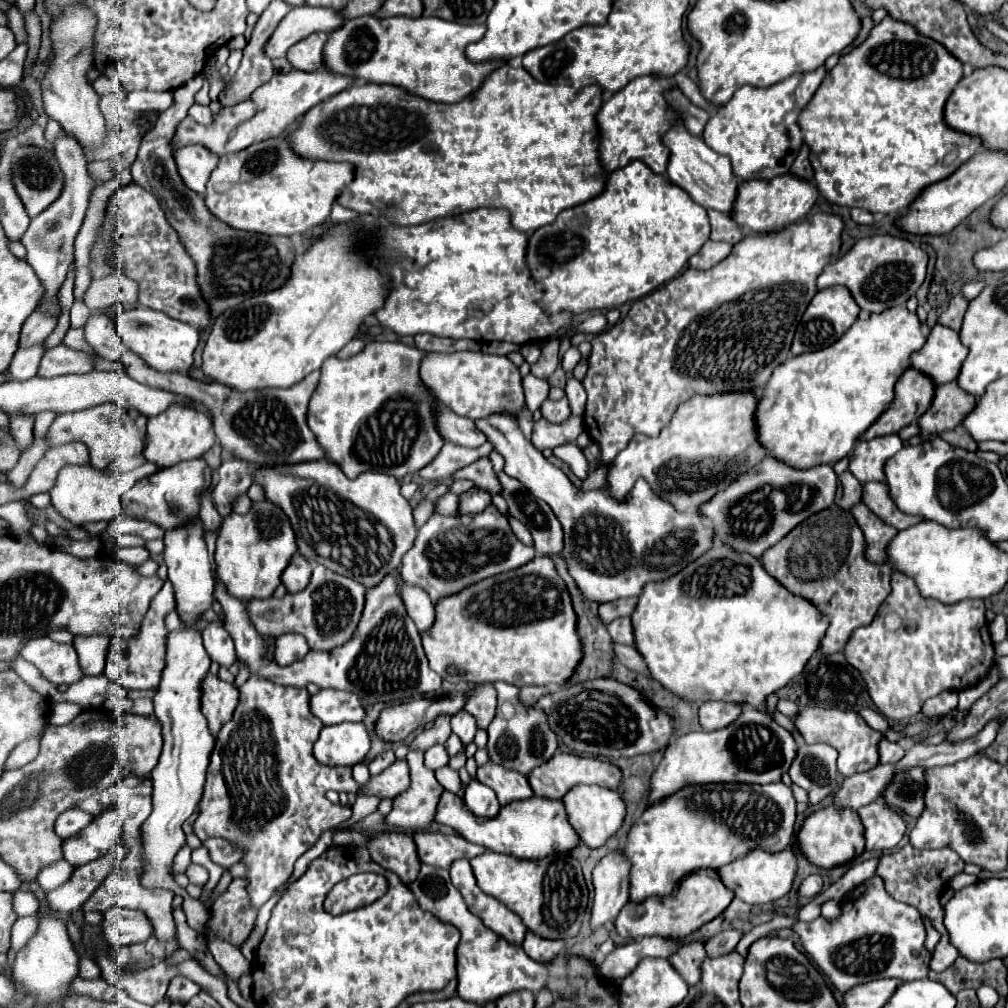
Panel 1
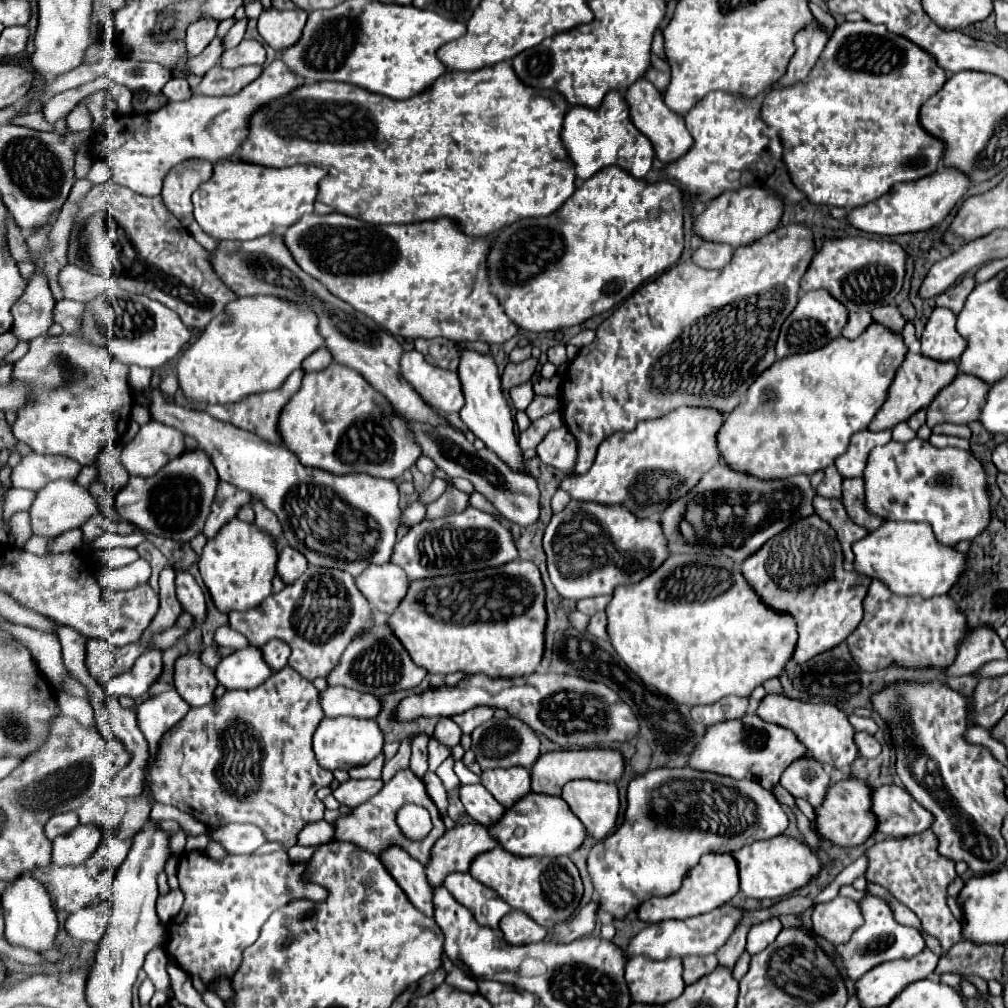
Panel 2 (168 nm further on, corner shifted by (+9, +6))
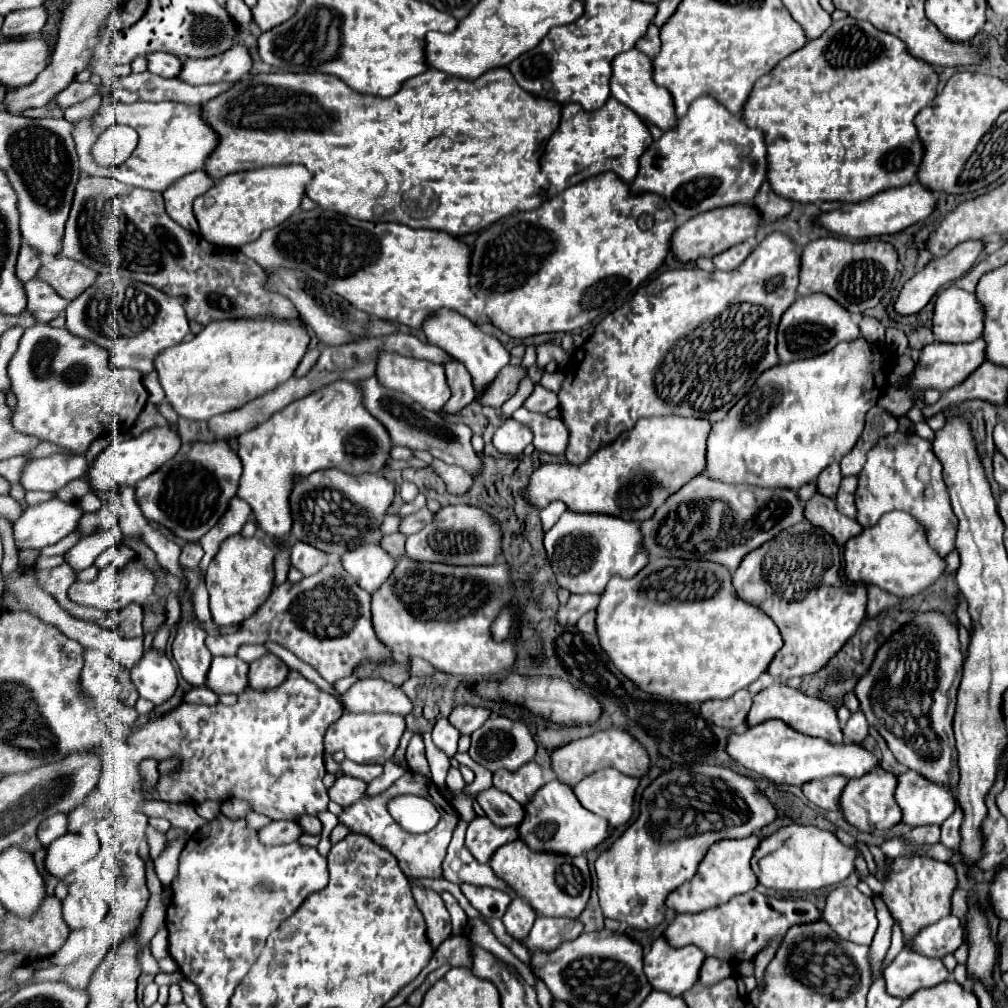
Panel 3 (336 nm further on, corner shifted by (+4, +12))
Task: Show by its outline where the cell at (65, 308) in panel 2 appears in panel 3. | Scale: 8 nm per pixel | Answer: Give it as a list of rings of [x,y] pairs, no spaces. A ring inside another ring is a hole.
[[[38,276],[28,280],[24,288],[26,288],[30,312],[34,312],[34,316],[42,322],[50,322],[62,316],[66,312],[66,306],[70,304],[62,296],[56,296],[56,292],[52,292],[52,288],[48,288],[48,284],[44,284]]]

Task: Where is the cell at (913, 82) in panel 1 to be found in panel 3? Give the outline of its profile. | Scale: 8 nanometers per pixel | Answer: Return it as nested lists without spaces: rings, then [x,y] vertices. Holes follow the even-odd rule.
[[[848,16],[832,22],[818,40],[810,40],[762,76],[744,104],[742,118],[748,126],[756,126],[766,134],[768,180],[774,192],[804,204],[818,200],[862,202],[886,188],[906,186],[916,178],[924,144],[918,140],[914,116],[936,96],[938,82],[934,68],[912,56],[902,40],[866,20]]]

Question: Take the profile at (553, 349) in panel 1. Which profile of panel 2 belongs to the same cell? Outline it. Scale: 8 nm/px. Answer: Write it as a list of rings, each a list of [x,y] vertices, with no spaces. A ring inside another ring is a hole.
[[[529,358],[525,362],[519,362],[519,364],[513,364],[509,362],[505,366],[505,372],[501,376],[501,390],[507,394],[513,386],[519,386],[523,382],[529,382],[533,372],[535,372],[535,366],[537,366],[537,360],[535,358]]]

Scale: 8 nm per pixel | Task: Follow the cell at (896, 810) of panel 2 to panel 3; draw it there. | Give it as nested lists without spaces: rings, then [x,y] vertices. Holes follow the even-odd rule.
[[[914,770],[898,776],[894,798],[902,810],[902,822],[910,828],[942,824],[954,812],[952,792],[928,782]]]

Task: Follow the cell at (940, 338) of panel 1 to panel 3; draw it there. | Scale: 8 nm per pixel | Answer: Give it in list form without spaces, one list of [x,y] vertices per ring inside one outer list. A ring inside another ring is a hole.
[[[950,286],[936,298],[932,332],[938,342],[968,344],[982,336],[982,318],[976,296]]]

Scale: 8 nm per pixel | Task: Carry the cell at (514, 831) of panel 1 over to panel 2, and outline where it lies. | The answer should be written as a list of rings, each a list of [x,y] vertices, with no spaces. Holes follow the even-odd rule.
[[[529,792],[503,814],[503,822],[497,822],[491,834],[515,856],[569,856],[583,844],[587,830],[561,796]]]

